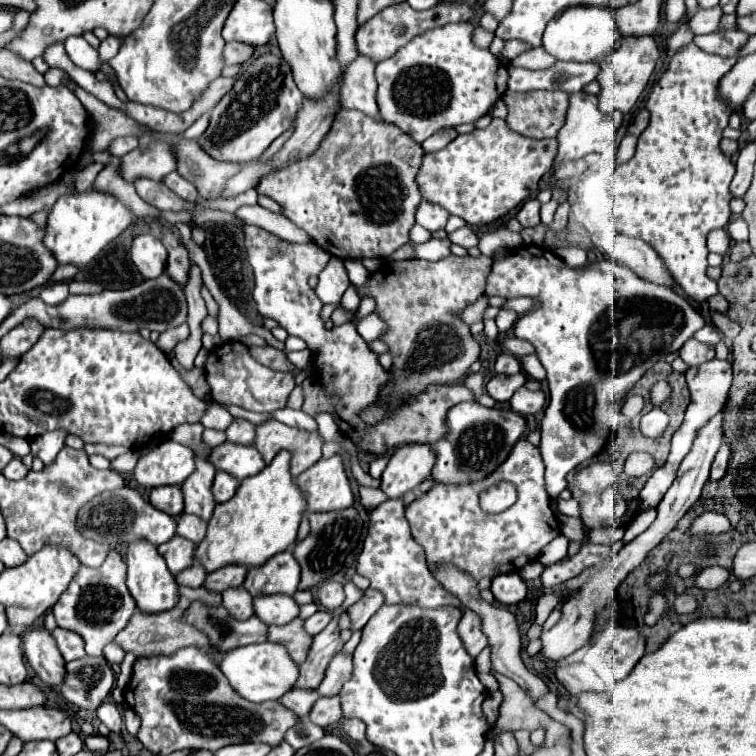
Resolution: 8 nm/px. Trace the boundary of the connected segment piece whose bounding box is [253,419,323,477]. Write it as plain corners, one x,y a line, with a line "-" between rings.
275,419
259,425
255,429
255,449
263,455
263,461
265,463
271,463
271,459
281,451
289,451
291,453
291,475
297,477
299,473
303,473
305,469
309,469
313,463
317,463
321,459
321,447
323,447
323,439
319,433
307,433
307,431
301,431
301,429
295,429
295,427
287,427

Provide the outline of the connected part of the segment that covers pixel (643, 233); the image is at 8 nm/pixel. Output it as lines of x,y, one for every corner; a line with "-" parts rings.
695,43
683,45
677,55
673,55
667,73
651,89
645,105
651,115
649,125
639,135
635,155
625,165
619,165
625,167
625,173
617,173
619,185
627,189
629,219
633,219
627,235
651,243
651,247
661,255
663,263
681,285
681,289
687,291
689,297
699,301
717,293
717,283
707,277
707,235
713,229
723,229
731,217
729,201
733,199
733,195
729,191
729,183
735,175
735,163
719,147
722,125
727,125
731,111
727,111
727,103
719,99
719,79
735,65
735,61
736,57
707,55
705,51
699,51

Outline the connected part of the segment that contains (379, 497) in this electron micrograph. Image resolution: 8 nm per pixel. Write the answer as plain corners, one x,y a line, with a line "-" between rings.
359,485
359,499
361,499
361,505
365,509
373,509
373,507
381,505
387,499
387,495
383,495
381,489
373,489
373,487

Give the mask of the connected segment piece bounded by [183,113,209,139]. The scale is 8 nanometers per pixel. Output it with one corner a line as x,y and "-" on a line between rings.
203,113
187,131
183,131
183,137
187,137
187,139
197,139
197,137
207,129
207,123
209,123
209,113

